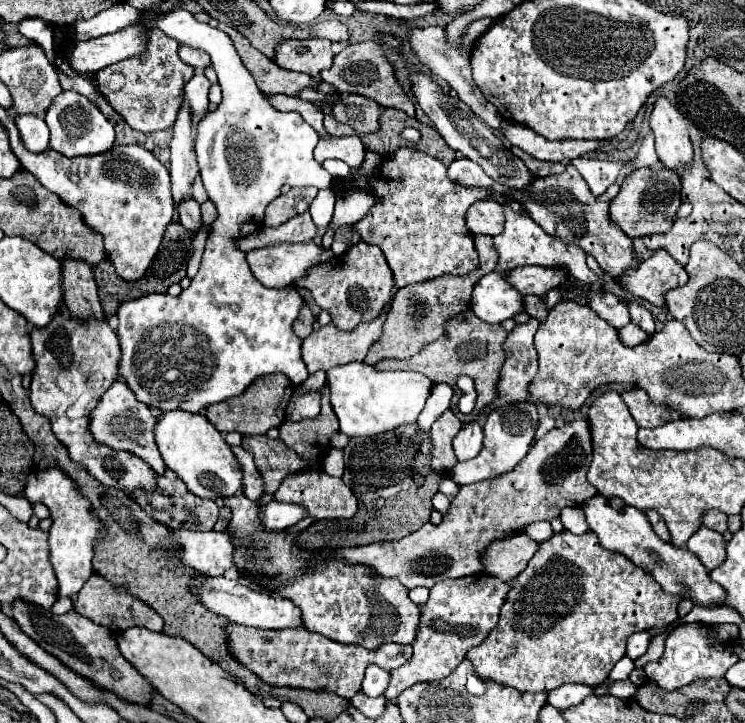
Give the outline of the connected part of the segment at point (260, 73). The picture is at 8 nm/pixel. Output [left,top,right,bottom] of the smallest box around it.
[219,24,317,96]

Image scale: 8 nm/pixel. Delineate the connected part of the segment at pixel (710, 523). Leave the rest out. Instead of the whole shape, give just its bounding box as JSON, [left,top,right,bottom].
[703,510,727,532]

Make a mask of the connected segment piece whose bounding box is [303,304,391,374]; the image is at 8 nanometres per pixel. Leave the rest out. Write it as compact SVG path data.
M391 304L381 310L381 316L377 316L377 320L359 324L353 332L343 332L343 330L335 328L333 324L323 326L317 332L311 332L311 336L307 336L303 340L303 360L307 364L309 374L315 374L317 370L329 370L329 368L339 366L339 364L363 362L365 356L367 356L367 352L369 352L369 348L379 340L379 336L383 332L383 324L385 324L389 308L391 308Z

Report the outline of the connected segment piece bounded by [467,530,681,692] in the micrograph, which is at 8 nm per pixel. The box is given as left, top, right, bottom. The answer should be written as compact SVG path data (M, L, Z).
M565 530L545 540L541 552L513 580L497 628L483 644L467 652L467 660L473 662L481 678L513 686L519 692L551 692L565 682L597 686L607 680L615 662L625 656L625 642L631 634L653 626L667 626L679 618L679 600L681 596L663 592L657 580L629 558L601 548L593 532L577 536Z

